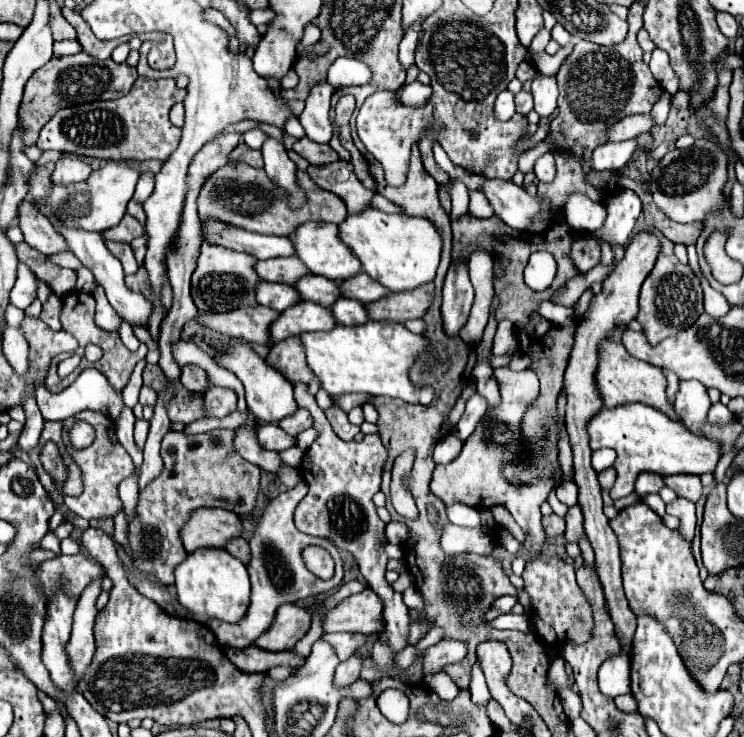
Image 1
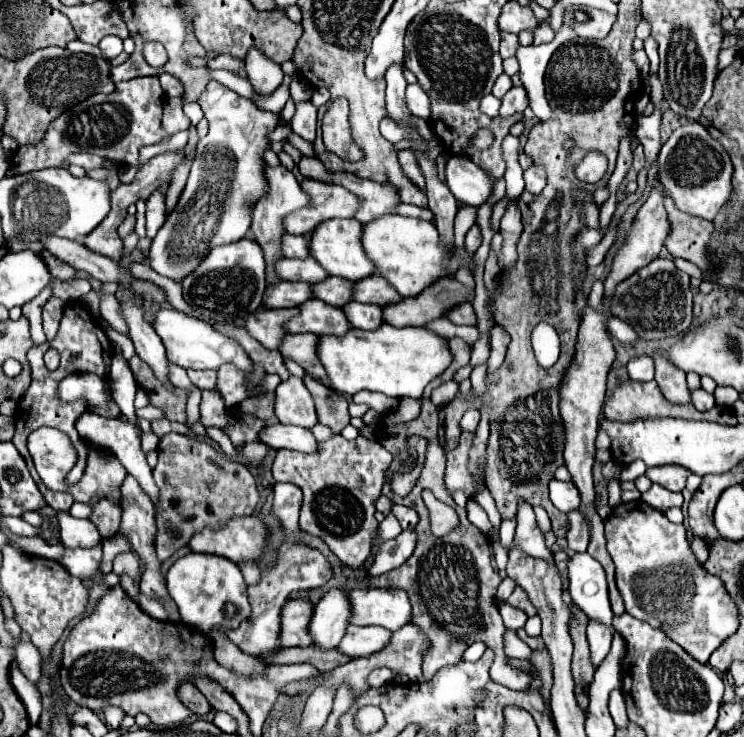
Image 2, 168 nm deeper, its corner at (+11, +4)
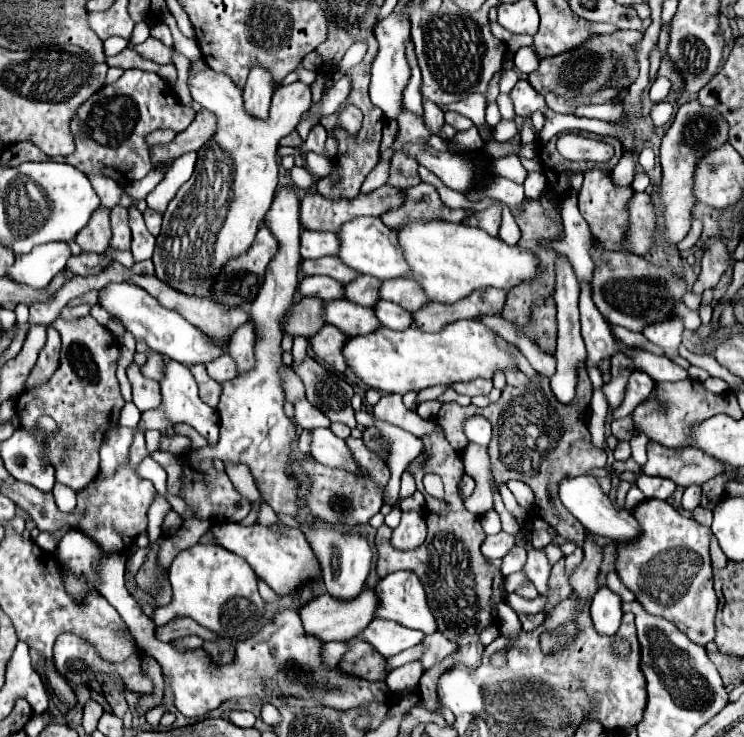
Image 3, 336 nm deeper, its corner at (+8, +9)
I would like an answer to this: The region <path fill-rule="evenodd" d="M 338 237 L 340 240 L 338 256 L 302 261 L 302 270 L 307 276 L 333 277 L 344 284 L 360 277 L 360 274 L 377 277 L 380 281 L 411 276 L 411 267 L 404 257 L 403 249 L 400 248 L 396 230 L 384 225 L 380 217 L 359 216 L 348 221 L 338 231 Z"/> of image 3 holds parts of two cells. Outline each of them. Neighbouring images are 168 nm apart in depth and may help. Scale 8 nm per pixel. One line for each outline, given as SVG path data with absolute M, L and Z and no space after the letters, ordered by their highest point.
M359 216L348 221L338 231L338 237L340 260L359 274L371 275L380 281L411 276L411 267L404 257L403 249L400 248L396 230L384 225L380 217Z
M339 256L320 257L320 259L308 259L302 261L302 270L307 276L328 276L336 281L348 284L348 282L360 277L355 269L344 264Z

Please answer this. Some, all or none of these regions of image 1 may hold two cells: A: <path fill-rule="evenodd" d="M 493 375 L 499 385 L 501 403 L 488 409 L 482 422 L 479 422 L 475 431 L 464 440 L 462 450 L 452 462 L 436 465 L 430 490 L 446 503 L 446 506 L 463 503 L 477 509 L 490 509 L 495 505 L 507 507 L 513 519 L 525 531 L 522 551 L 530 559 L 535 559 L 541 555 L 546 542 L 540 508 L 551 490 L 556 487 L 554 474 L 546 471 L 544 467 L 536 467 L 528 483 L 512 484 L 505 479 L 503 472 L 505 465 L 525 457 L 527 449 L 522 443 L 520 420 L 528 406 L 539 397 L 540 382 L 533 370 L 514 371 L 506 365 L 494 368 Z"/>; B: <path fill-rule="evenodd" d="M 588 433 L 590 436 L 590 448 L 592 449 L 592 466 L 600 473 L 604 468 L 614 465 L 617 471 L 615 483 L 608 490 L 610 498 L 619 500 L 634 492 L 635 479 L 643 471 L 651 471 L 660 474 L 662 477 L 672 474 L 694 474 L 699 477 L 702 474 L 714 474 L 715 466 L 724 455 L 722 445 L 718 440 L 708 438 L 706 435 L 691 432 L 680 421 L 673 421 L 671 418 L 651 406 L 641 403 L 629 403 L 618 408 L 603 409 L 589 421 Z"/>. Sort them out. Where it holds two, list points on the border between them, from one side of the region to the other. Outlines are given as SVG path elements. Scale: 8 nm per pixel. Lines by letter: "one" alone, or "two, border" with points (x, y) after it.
A: one
B: two, border (592, 451), (604, 446), (611, 447), (616, 454), (614, 464)

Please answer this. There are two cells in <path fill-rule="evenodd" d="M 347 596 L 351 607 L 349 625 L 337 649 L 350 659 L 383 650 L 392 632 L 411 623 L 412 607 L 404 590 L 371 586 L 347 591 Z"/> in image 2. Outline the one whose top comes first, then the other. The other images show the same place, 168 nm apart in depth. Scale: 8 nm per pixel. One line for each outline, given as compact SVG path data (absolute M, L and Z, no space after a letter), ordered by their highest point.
M363 587L347 591L351 614L349 623L355 626L381 626L385 630L394 632L411 623L412 607L408 595L404 590L385 587Z
M349 623L337 649L350 659L366 656L383 650L388 645L392 632L381 626L355 626Z

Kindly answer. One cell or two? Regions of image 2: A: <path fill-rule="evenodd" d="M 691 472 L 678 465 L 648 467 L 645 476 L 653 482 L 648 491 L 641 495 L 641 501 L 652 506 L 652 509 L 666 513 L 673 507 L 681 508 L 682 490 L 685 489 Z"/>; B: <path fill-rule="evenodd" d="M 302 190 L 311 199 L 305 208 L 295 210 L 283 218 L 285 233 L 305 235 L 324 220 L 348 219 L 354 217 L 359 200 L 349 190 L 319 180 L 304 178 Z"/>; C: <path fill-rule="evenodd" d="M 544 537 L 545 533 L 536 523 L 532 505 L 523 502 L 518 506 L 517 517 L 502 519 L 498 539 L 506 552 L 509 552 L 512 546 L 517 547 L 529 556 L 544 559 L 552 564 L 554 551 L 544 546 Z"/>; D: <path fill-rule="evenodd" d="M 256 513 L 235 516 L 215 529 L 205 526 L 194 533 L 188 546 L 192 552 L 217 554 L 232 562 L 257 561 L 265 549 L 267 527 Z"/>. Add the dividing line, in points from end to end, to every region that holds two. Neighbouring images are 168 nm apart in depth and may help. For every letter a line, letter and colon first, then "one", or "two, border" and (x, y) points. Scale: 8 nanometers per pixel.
A: two, border (653, 483), (667, 488), (681, 493)
B: one
C: two, border (517, 517), (514, 531), (512, 545)
D: one

